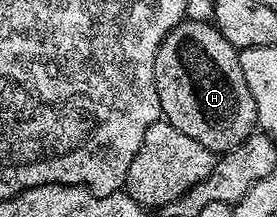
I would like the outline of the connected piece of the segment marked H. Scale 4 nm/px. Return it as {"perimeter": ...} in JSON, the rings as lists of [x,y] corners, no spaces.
{"perimeter":[[[184,20],[167,33],[157,52],[155,79],[162,117],[197,144],[222,152],[256,133],[253,92],[245,84],[239,51],[211,22]]]}

